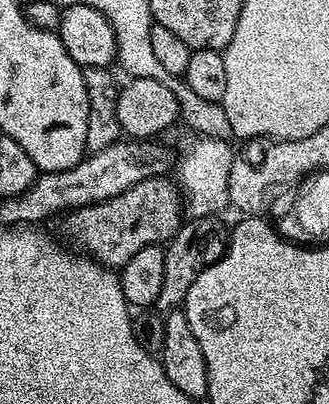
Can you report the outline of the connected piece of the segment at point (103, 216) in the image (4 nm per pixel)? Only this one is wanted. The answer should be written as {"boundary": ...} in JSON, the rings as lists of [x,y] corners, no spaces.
{"boundary":[[[153,177],[138,181],[130,189],[126,189],[121,195],[110,197],[104,201],[92,203],[88,207],[77,207],[67,216],[68,231],[80,243],[85,243],[87,254],[96,262],[106,267],[121,269],[130,261],[134,253],[152,244],[164,245],[169,239],[175,237],[175,233],[182,224],[182,192],[171,178]]]}

